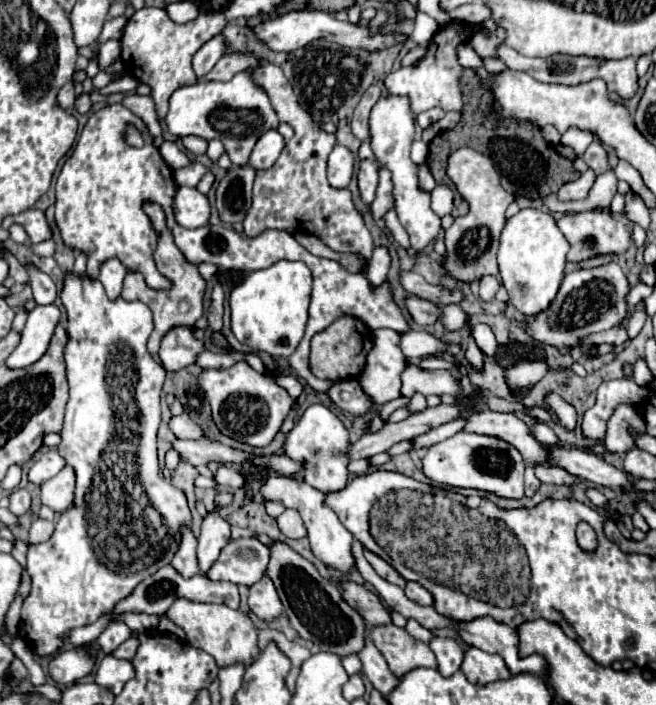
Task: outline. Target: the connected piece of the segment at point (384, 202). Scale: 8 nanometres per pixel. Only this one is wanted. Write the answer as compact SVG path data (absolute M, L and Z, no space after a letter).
M382 168L382 170L380 170L380 184L378 184L378 190L376 190L376 198L374 198L374 202L370 204L370 212L372 212L372 218L374 218L374 220L382 218L382 214L384 214L388 208L392 208L390 190L392 190L390 172Z

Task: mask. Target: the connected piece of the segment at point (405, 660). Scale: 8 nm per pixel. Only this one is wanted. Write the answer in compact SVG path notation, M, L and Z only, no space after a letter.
M394 624L374 626L370 628L370 640L382 652L390 670L398 678L414 668L436 668L432 650L424 642L414 640L404 628L398 628Z

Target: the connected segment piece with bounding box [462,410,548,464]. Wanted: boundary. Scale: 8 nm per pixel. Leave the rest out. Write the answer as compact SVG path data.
M474 410L466 416L466 424L462 428L464 432L476 432L500 438L508 444L512 444L528 464L544 464L548 458L548 452L544 452L544 446L538 444L530 432L528 424L524 424L516 414L504 414L504 412L492 412L492 410Z

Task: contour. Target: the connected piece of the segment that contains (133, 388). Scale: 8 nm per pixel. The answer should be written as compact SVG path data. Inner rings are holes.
M74 272L66 274L60 298L68 310L70 342L66 346L66 368L70 400L58 452L76 472L76 498L74 506L58 518L52 538L28 546L26 570L32 578L32 590L22 606L20 634L30 642L32 652L42 658L52 658L62 650L72 628L96 622L116 602L130 596L144 578L170 564L180 544L180 524L190 526L186 496L160 474L156 458L156 430L166 370L146 350L152 332L152 312L140 302L108 300L98 280L80 278Z

